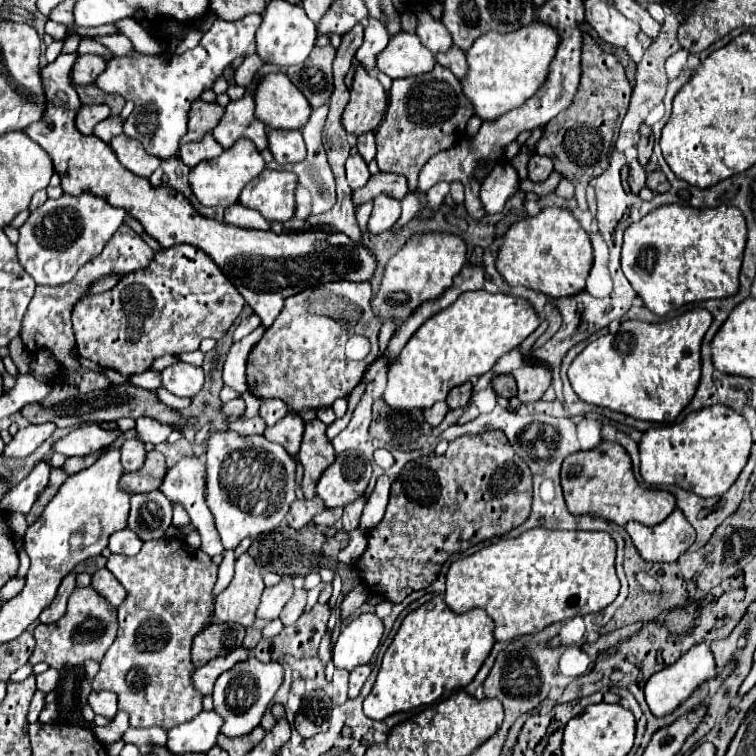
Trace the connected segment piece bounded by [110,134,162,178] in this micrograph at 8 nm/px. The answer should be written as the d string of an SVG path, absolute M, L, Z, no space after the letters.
M120 134L116 138L112 138L110 142L112 150L116 152L120 164L124 168L128 168L130 172L134 172L136 176L144 176L150 178L150 174L162 164L160 158L150 156L144 146L140 146L140 142L136 142L134 138L128 138L126 134Z

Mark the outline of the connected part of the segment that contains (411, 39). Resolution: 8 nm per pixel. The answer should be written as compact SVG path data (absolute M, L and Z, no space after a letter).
M400 30L400 34L394 34L384 48L384 54L376 58L378 70L388 74L390 78L418 76L430 72L434 64L434 54L426 46L422 46L420 38L404 30Z

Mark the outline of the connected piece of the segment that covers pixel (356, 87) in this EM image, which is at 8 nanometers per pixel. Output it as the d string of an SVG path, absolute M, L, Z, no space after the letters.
M354 62L354 68L354 84L350 90L350 102L342 116L342 124L346 132L358 136L362 132L378 128L382 122L386 112L386 92L378 78L368 76L364 66Z

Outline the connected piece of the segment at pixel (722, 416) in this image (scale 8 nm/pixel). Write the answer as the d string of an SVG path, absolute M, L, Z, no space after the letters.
M716 404L688 414L680 424L648 428L640 440L640 476L646 484L676 484L702 498L724 494L746 466L752 438L746 420Z

